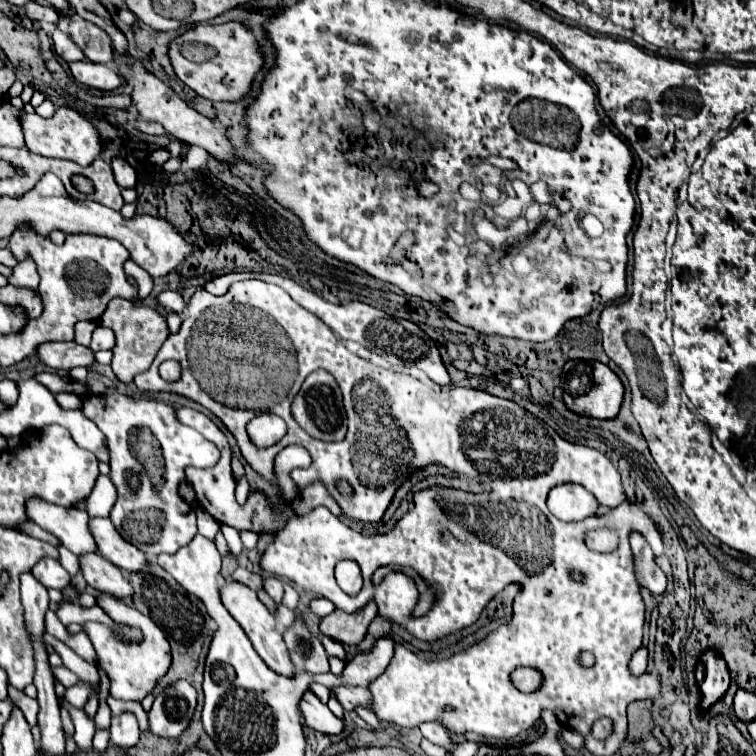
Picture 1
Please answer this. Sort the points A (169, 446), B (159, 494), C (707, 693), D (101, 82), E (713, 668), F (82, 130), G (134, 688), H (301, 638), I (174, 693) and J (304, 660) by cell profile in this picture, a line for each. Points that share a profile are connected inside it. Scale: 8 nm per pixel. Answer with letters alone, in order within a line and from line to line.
A B
C E
D
F
G
H J
I

